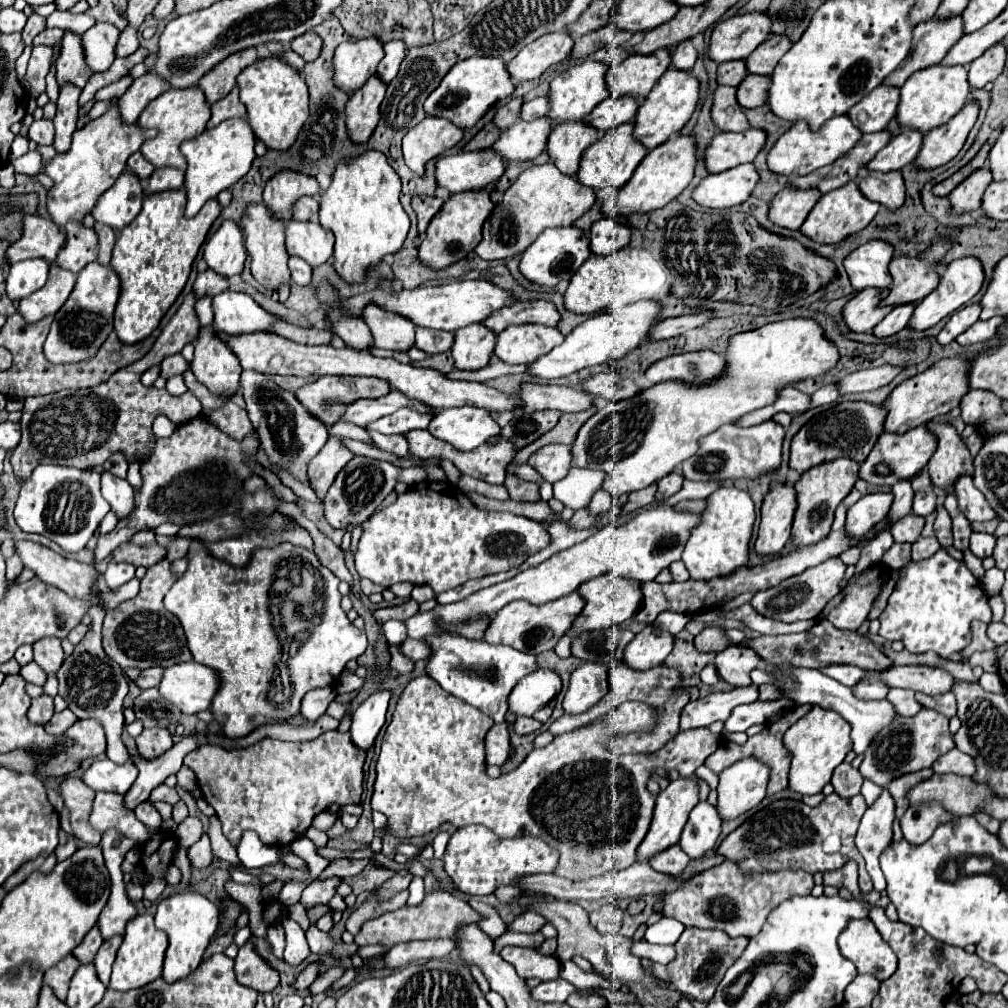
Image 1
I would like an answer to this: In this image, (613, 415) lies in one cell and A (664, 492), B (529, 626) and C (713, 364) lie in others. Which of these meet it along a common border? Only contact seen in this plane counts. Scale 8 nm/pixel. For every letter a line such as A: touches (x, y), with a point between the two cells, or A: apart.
A: touches (667, 475)
B: apart
C: touches (695, 384)

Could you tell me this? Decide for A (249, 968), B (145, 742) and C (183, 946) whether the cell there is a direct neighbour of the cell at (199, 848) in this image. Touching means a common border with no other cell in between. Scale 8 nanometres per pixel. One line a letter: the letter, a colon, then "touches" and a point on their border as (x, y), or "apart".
A: apart
B: apart
C: apart

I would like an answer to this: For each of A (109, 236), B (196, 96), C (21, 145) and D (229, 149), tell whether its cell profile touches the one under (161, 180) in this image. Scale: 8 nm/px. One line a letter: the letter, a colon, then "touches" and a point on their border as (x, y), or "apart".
A: apart
B: touches (172, 167)
C: apart
D: touches (183, 178)

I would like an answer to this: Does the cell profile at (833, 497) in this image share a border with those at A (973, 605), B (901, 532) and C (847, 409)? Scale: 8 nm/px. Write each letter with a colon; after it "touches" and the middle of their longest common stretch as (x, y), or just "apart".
A: apart
B: apart
C: touches (830, 461)

